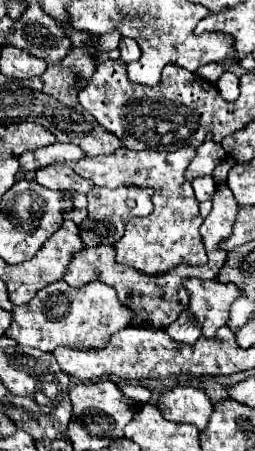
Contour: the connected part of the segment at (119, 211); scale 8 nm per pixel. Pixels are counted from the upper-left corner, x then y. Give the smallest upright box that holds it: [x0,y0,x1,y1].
[80,186,152,246]

